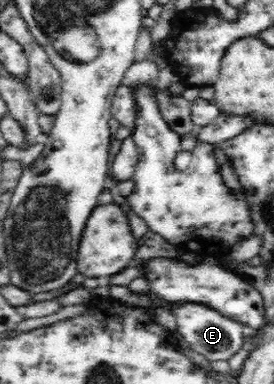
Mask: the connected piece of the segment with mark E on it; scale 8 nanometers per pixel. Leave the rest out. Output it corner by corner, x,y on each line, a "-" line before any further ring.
186,303
174,311
177,324
177,332
183,336
194,348
196,353
201,354
207,361
229,360
243,346
243,336
246,326
229,319
217,310
211,309
200,303

